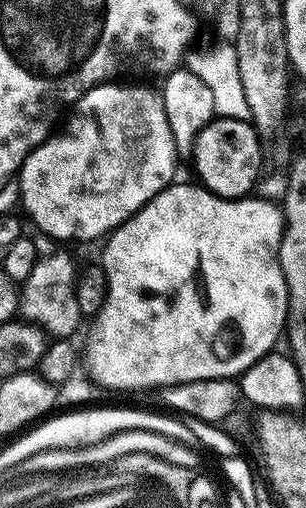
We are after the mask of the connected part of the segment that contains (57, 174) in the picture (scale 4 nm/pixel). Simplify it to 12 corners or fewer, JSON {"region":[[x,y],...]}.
{"region":[[108,83],[23,160],[47,237],[106,238],[176,180],[162,92]]}

